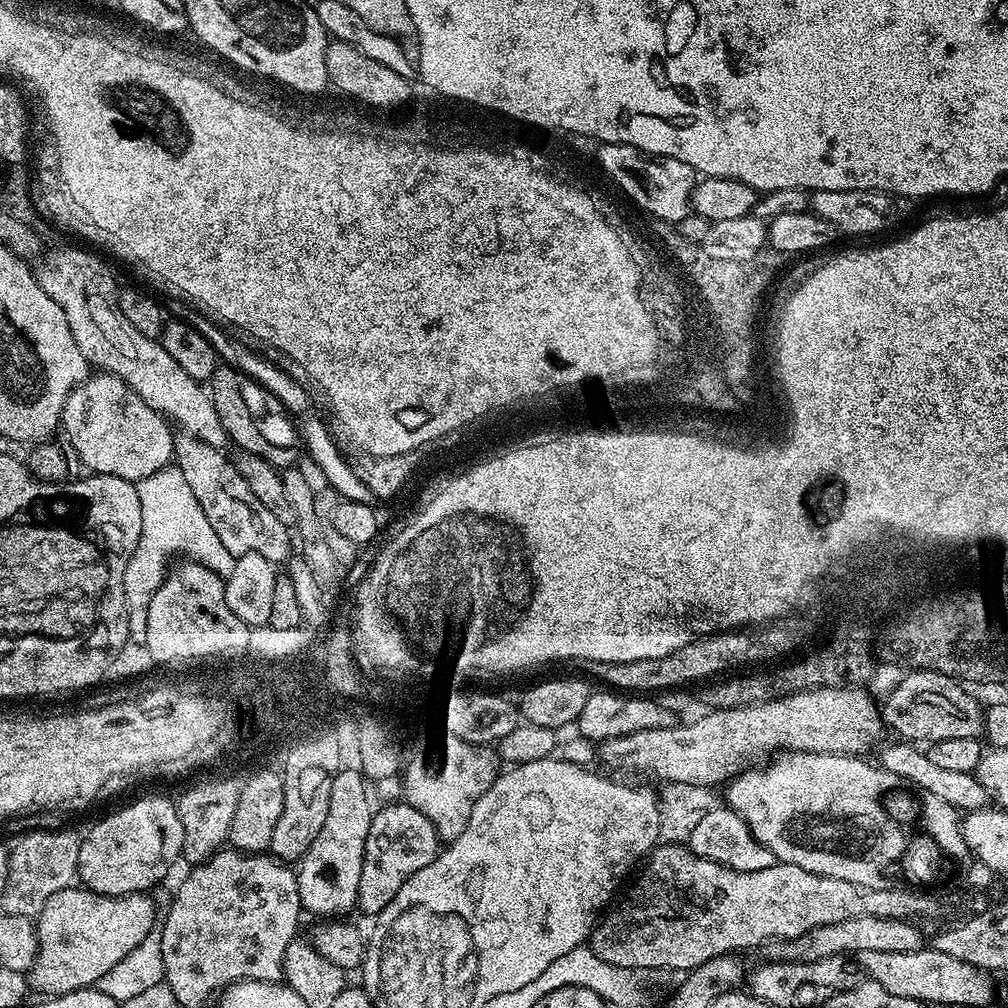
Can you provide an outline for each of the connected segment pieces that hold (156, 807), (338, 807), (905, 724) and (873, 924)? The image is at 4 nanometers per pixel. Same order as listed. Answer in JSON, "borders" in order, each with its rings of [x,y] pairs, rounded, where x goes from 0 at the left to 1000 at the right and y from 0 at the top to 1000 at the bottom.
{"borders":[[[[151,788],[103,811],[83,827],[78,839],[77,873],[82,880],[102,889],[146,886],[167,869],[169,859],[180,850],[184,828],[175,797]]],[[[356,763],[339,765],[331,772],[322,818],[293,862],[301,904],[311,905],[315,909],[313,911],[337,911],[342,908],[340,905],[354,900],[363,829],[366,827],[371,805],[362,778],[364,779],[362,771]]],[[[908,665],[902,666],[877,695],[877,711],[880,721],[891,727],[894,733],[915,737],[926,738],[931,735],[949,732],[970,732],[977,723],[977,709],[975,699],[959,686],[953,678],[944,672],[935,670],[927,666]]],[[[852,909],[843,911],[839,915],[829,915],[823,919],[812,919],[804,923],[799,929],[791,929],[787,933],[776,933],[765,938],[767,949],[777,950],[779,952],[789,953],[793,950],[795,953],[819,952],[827,947],[852,946],[859,942],[911,942],[915,939],[913,925],[908,916],[899,913],[888,913],[887,911],[867,911],[866,909]]]]}

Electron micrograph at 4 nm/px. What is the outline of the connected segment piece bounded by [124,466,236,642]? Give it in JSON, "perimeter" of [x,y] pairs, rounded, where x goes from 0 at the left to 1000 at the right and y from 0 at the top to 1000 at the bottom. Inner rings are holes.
{"perimeter":[[[168,462],[157,466],[149,470],[149,474],[138,477],[135,485],[137,498],[141,498],[141,530],[137,534],[137,542],[133,542],[133,550],[125,558],[123,570],[127,633],[131,637],[143,634],[147,602],[169,563],[165,558],[167,552],[181,548],[185,554],[200,554],[202,561],[220,572],[232,565],[234,557],[228,546],[220,542],[216,530],[212,530],[204,510],[200,510],[200,502],[196,502],[196,494],[192,494],[179,464]]]}

